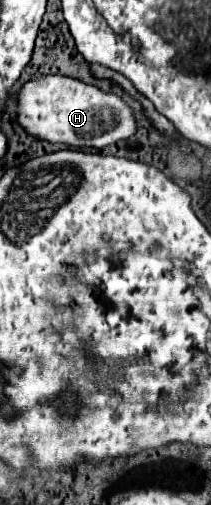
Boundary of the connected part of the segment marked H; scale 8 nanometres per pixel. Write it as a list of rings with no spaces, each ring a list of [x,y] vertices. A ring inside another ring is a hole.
[[[43,76],[27,82],[19,92],[17,120],[35,138],[71,148],[105,148],[131,138],[137,130],[135,110],[121,96],[69,76]]]

